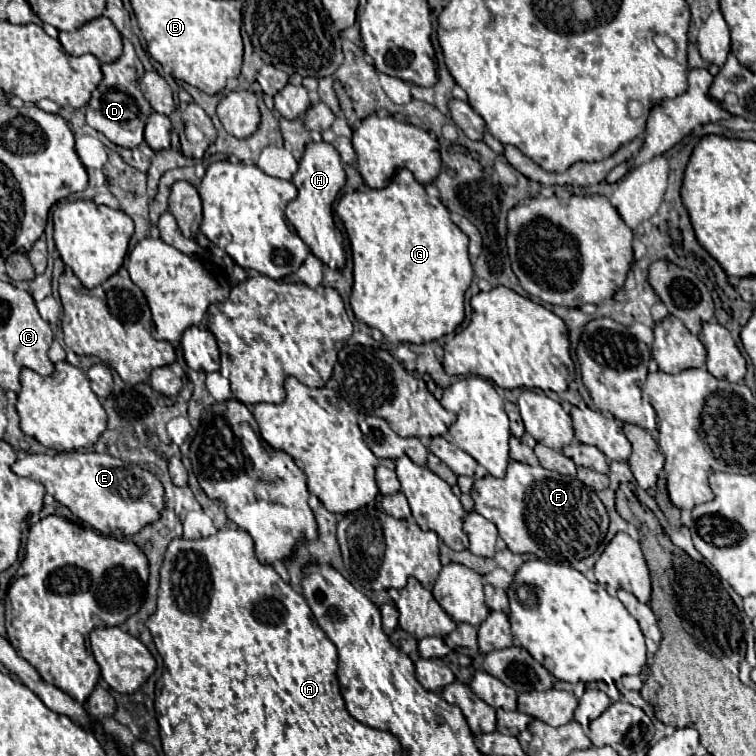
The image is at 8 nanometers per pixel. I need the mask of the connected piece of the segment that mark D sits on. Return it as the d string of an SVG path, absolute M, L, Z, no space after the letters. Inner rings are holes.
M123 39L123 55L115 63L101 65L103 81L91 93L89 103L85 105L85 119L87 123L103 133L111 143L127 149L135 149L143 141L143 129L151 115L151 105L141 93L139 79L143 77L143 65L133 51L133 45Z

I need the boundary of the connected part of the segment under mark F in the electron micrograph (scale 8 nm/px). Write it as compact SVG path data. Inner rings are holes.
M509 461L503 479L485 475L471 487L475 511L493 521L499 537L513 553L533 553L541 561L579 561L595 553L607 533L609 515L597 493L575 477L563 477L543 467Z

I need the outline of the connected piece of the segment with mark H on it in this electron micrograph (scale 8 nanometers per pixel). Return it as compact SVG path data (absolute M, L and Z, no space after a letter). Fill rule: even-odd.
M325 141L307 143L305 153L299 161L299 169L291 179L297 187L297 197L287 205L285 215L289 223L295 227L299 237L311 249L315 257L319 257L329 267L343 267L345 265L345 249L343 249L343 235L333 223L333 201L341 187L345 185L345 171L339 157L339 151Z

